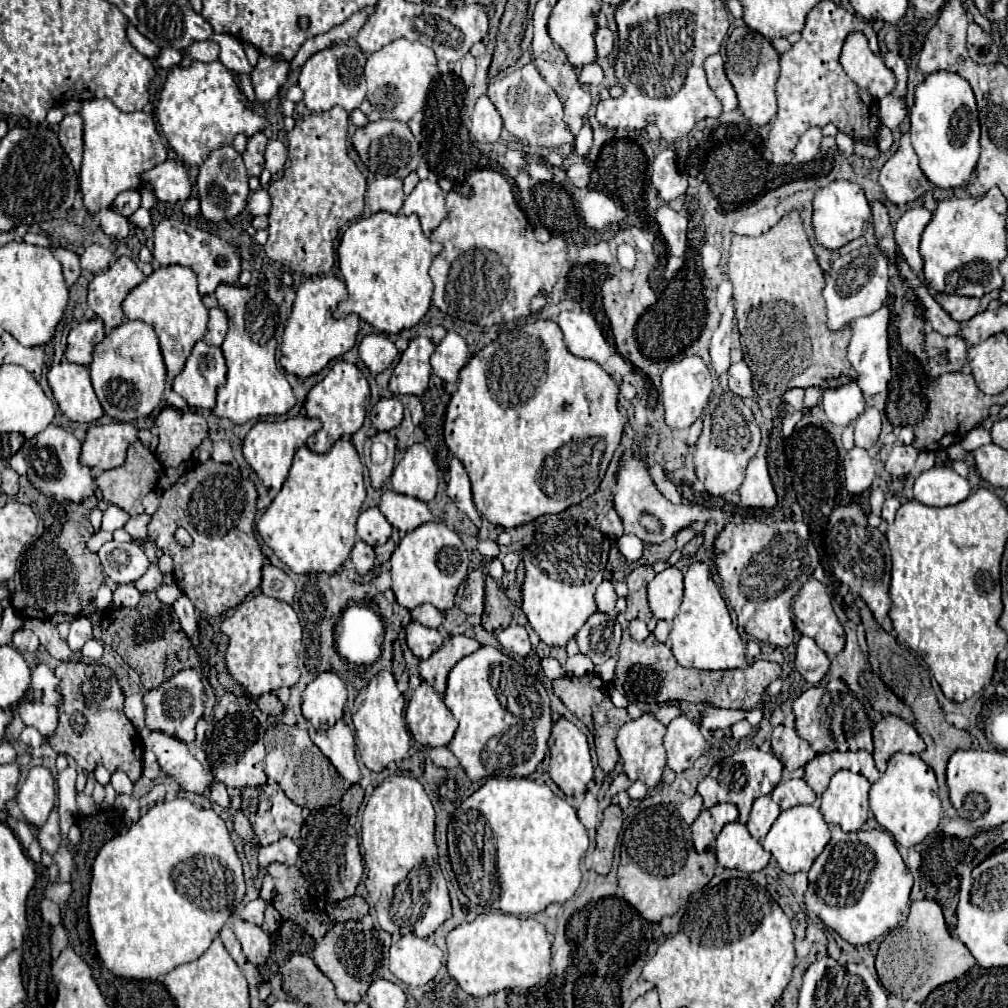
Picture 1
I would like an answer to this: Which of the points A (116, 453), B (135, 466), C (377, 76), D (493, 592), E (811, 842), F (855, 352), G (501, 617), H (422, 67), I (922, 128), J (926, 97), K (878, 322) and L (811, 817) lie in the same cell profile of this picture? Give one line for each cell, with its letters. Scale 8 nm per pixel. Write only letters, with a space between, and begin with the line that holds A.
A
B
C H
D G
E L
F K
I J

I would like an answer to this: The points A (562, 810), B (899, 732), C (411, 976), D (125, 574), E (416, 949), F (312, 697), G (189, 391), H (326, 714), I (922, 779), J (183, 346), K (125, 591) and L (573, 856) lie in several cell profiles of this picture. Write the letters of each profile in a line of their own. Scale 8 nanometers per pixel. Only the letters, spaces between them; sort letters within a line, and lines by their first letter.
A L
B
C E
D
F H
G
I
J
K

